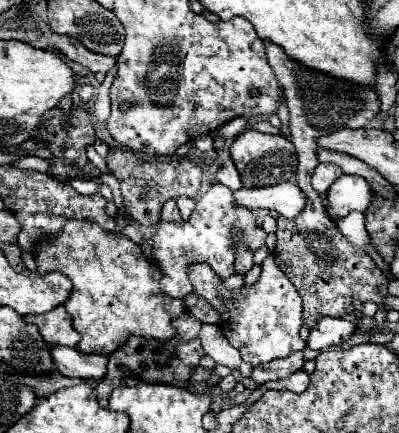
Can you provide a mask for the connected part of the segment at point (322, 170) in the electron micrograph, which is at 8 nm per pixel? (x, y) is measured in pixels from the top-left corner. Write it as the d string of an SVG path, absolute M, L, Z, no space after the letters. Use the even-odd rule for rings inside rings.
M318 164L312 174L312 186L318 194L326 194L328 188L342 176L340 166L336 164Z

